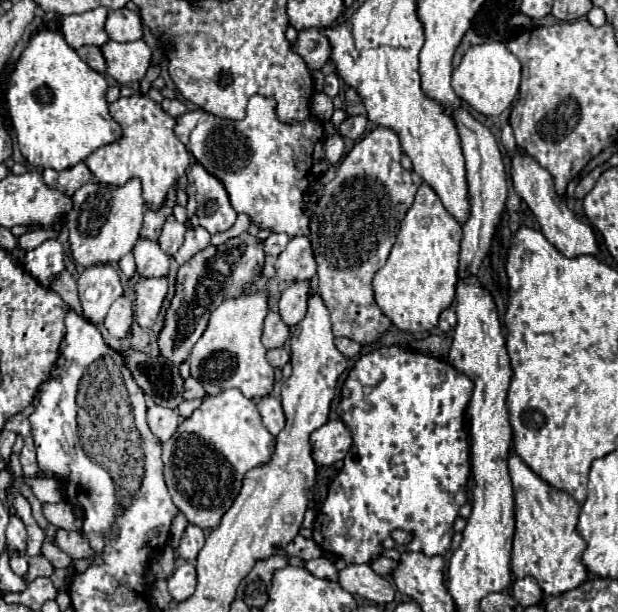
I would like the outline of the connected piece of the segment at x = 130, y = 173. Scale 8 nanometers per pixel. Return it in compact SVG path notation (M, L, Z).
M145 94L119 98L109 106L111 116L121 124L123 138L115 144L107 144L95 150L87 160L87 168L97 182L105 186L123 186L131 178L139 178L143 184L143 200L151 210L159 210L165 204L169 190L175 186L177 178L185 174L189 166L189 152L183 142L173 134L175 118L169 116L157 102Z

